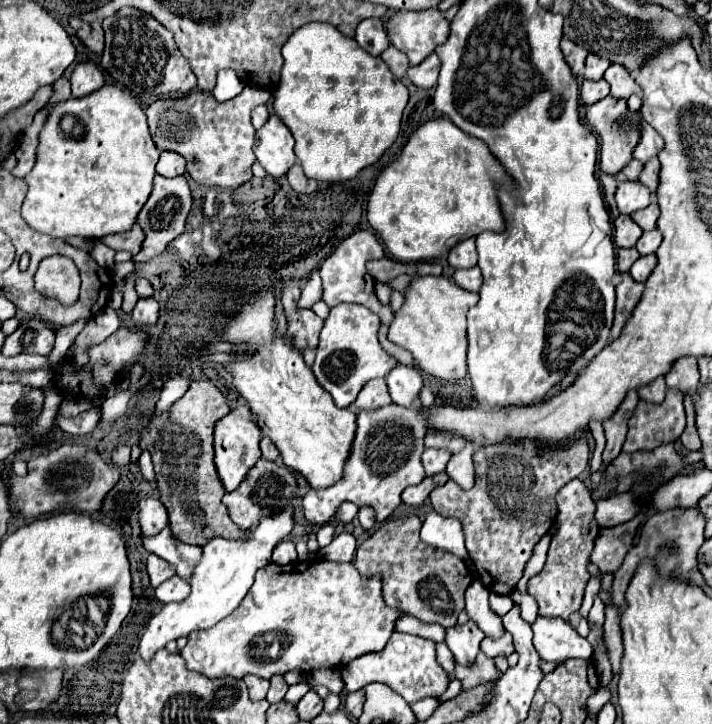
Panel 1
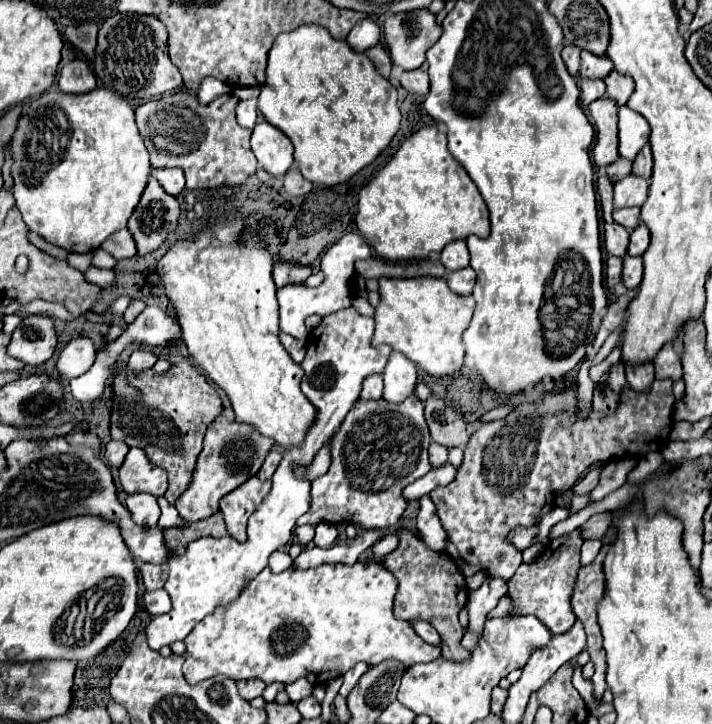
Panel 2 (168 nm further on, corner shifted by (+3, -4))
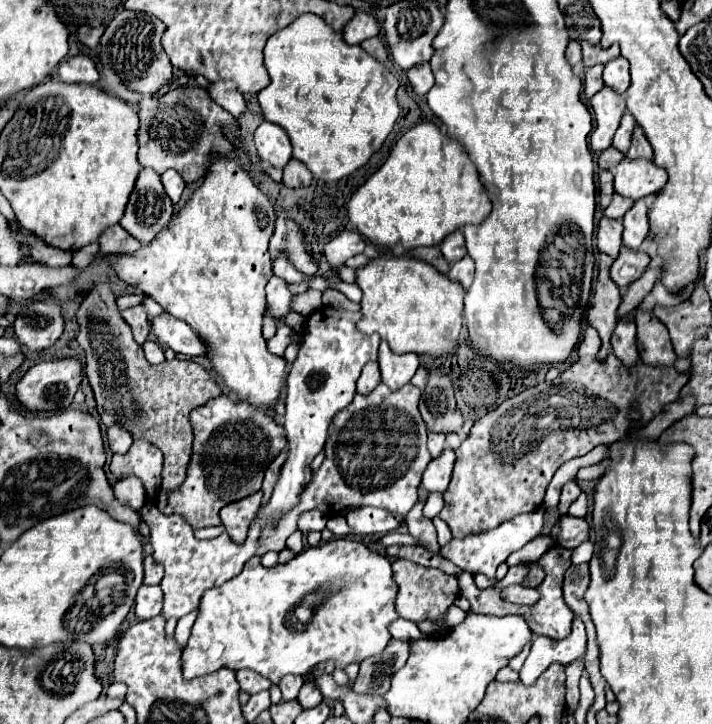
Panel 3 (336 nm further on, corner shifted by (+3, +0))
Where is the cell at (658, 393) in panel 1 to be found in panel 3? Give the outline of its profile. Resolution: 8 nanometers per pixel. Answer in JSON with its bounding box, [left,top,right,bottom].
[611,316,639,366]

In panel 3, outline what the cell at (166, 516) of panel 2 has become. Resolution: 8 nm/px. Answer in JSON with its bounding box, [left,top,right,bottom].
[193,525,225,539]

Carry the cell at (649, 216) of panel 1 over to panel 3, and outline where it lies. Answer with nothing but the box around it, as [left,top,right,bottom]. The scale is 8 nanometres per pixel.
[605,194,633,220]

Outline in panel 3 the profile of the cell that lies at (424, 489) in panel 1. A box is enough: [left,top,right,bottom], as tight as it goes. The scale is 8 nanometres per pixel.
[421,450,455,492]

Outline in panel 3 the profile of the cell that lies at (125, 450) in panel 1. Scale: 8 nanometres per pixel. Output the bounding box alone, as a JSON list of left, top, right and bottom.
[107,426,133,454]

